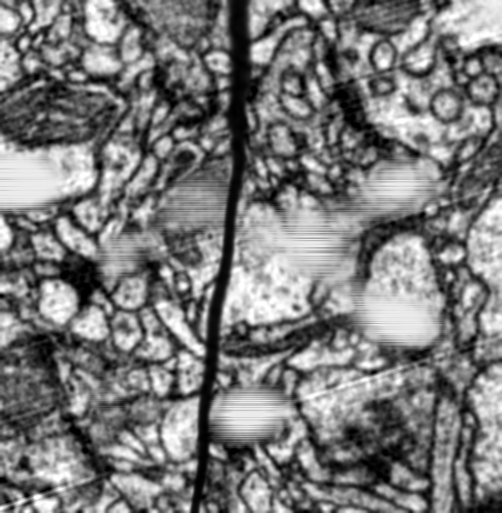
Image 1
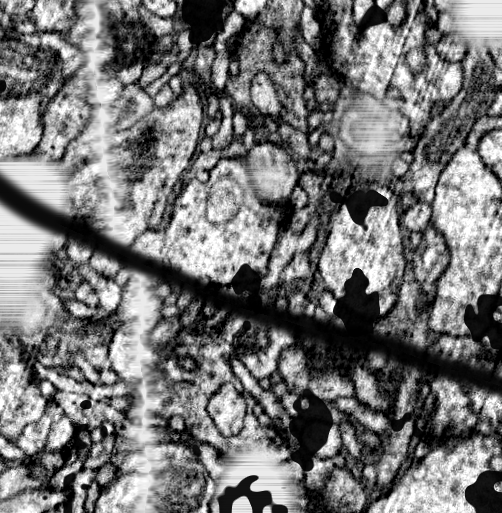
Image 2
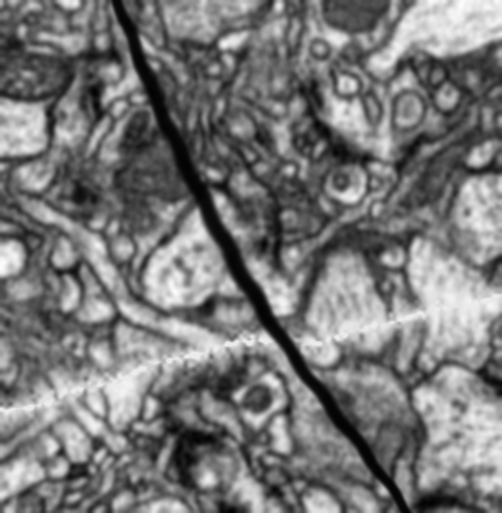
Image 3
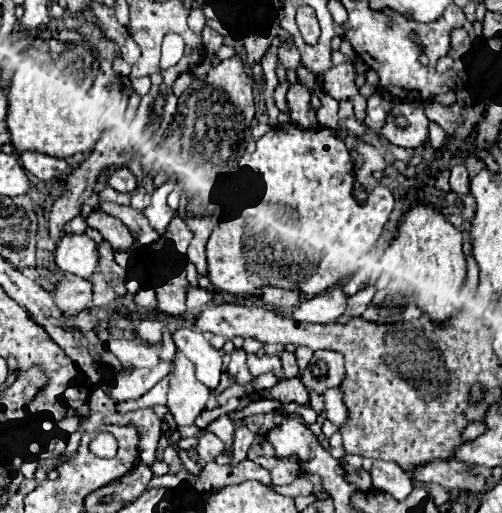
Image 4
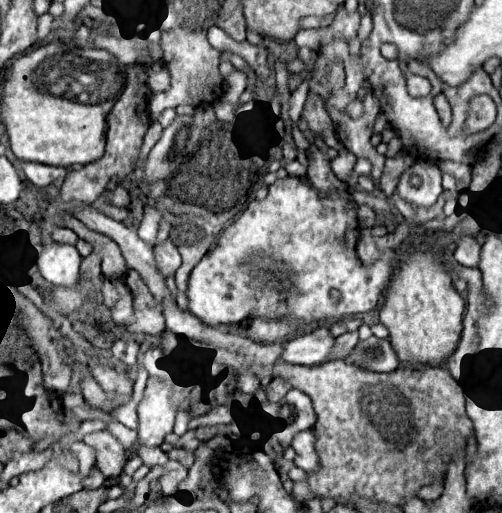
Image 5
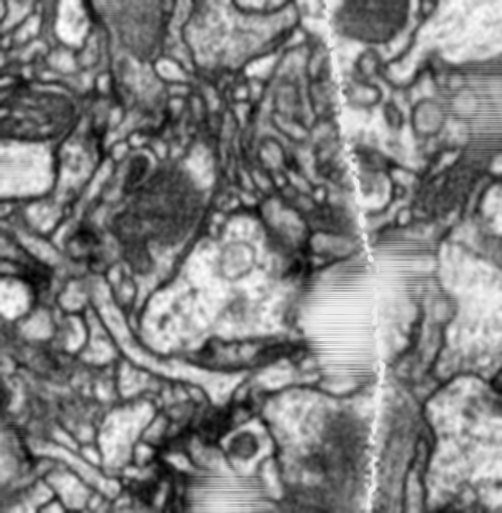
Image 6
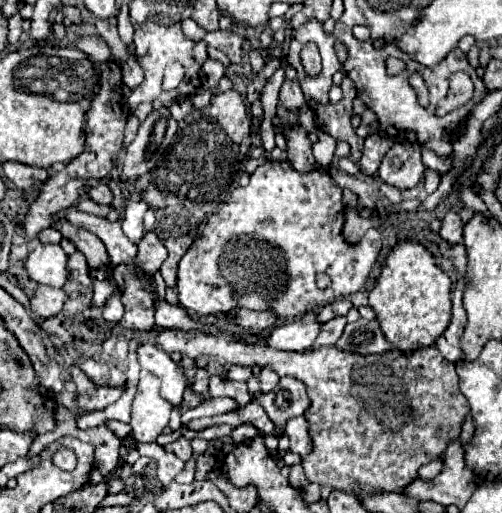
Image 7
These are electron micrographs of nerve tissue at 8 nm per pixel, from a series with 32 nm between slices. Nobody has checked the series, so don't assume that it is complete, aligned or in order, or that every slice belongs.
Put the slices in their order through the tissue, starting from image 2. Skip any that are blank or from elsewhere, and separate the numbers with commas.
2, 1, 6, 3, 5, 7, 4

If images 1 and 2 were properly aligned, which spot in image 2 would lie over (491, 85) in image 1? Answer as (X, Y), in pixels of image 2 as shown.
(463, 44)

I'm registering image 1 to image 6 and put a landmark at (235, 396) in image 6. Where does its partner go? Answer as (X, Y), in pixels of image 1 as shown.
(266, 381)

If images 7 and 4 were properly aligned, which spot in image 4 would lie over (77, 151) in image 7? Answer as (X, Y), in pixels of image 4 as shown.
(97, 137)

